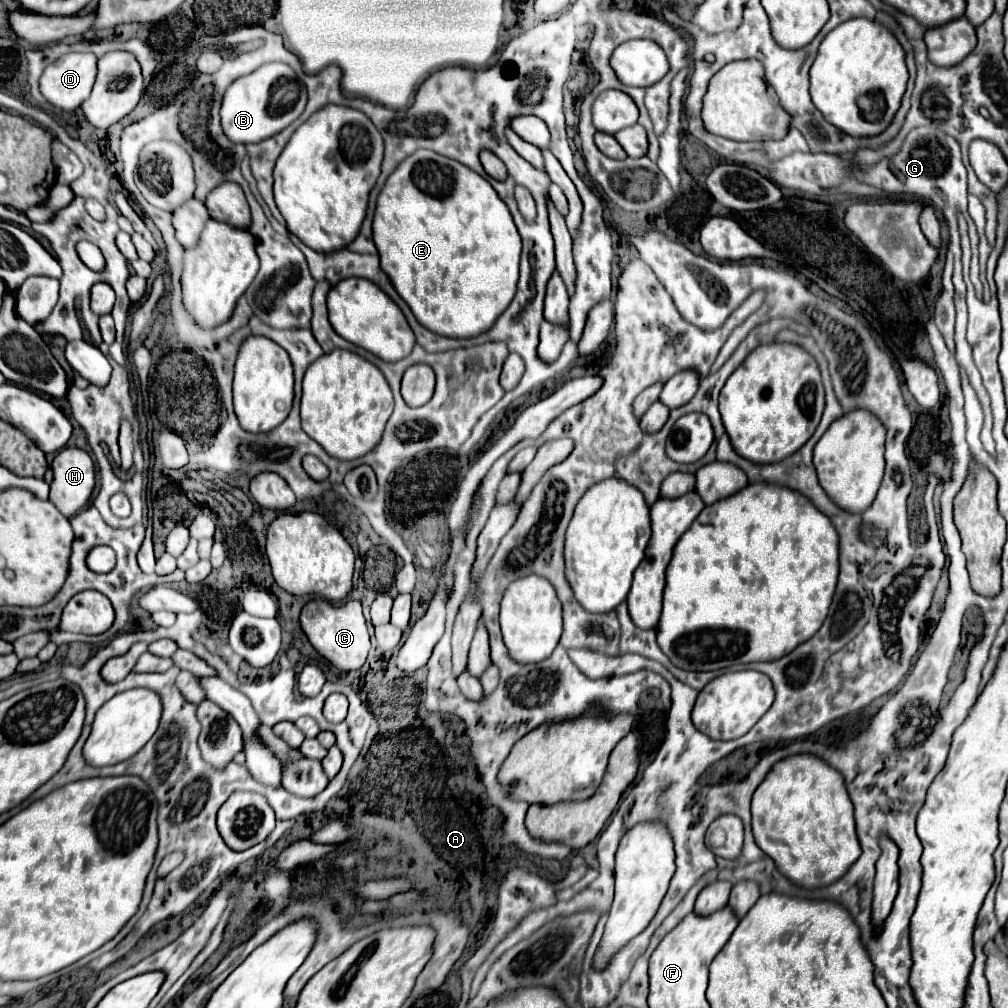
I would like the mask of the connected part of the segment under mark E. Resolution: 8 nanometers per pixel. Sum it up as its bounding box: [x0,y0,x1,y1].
[373,150,521,338]

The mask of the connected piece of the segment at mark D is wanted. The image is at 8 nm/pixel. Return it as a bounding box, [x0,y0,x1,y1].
[41,52,97,110]

